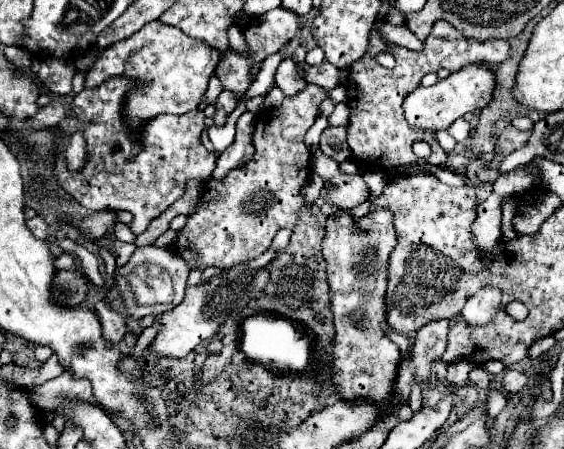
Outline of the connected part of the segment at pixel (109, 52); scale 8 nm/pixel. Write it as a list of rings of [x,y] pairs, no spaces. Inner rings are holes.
[[[151,21],[133,37],[109,45],[87,73],[85,87],[101,85],[113,75],[137,79],[139,89],[135,89],[135,93],[129,93],[127,101],[127,121],[129,125],[143,125],[143,121],[161,113],[183,115],[187,111],[193,111],[207,91],[207,81],[215,71],[217,61],[219,51],[211,51],[211,47],[203,41],[187,37],[177,27],[165,25],[161,21]]]

